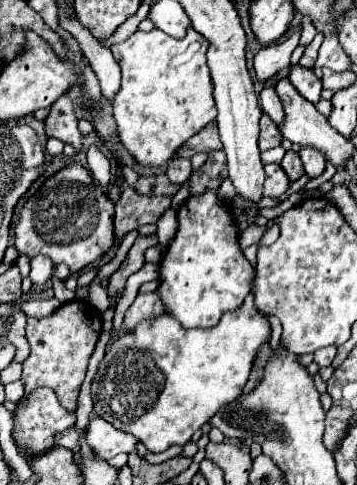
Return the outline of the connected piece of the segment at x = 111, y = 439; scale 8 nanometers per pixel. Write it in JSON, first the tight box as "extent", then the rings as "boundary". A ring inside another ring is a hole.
{"extent":[86,417,138,459],"boundary":[[[94,417],[88,423],[86,441],[92,447],[92,451],[96,451],[102,459],[112,459],[120,453],[132,453],[136,451],[136,445],[138,445],[136,437],[116,429],[112,423],[100,417]]]}

